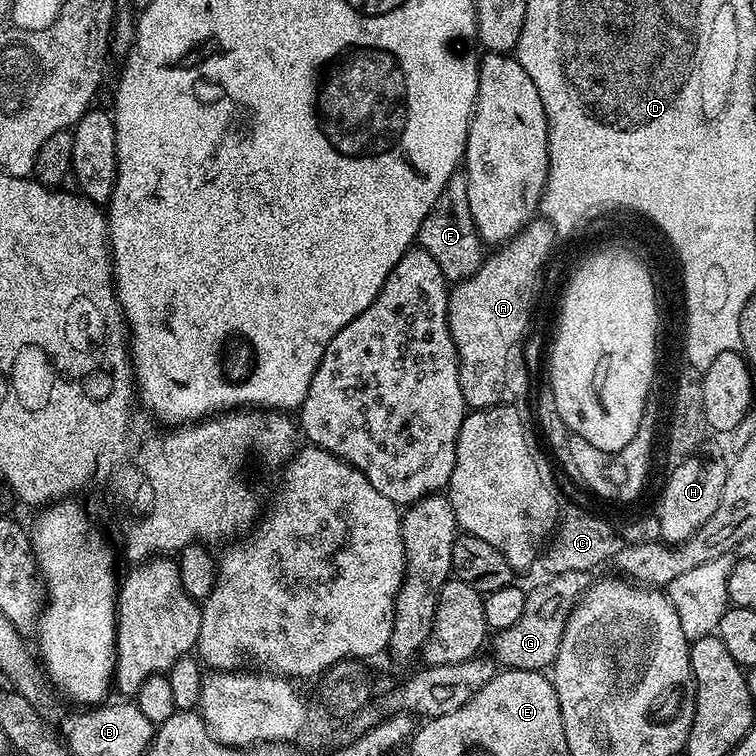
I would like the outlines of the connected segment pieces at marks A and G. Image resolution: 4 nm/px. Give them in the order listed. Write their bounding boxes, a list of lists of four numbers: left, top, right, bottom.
[[448,224,552,410],[490,571,590,672]]

